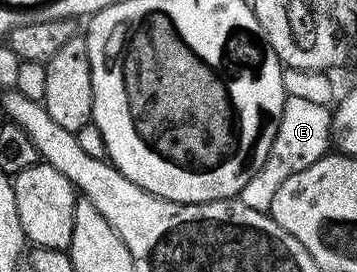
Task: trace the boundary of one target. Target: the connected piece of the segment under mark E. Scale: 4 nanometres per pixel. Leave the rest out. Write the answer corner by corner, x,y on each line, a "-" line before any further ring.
286,95
280,119
277,122
275,140
271,144
271,152
259,170
244,185
239,200
256,211
267,212
274,199
275,192
284,180
289,179
296,172
309,168
328,153
332,139
332,111
323,105
315,104
304,98

